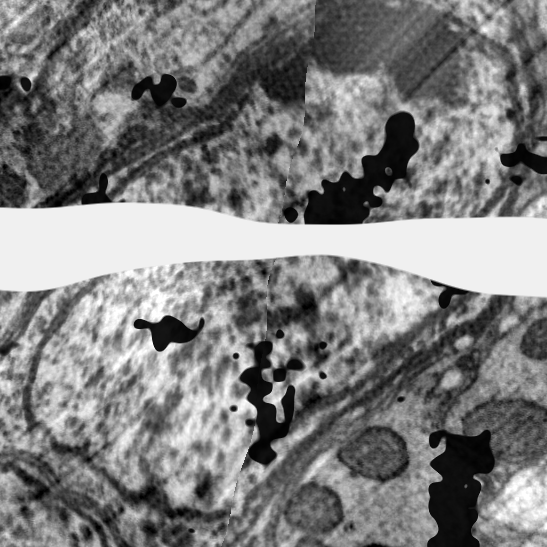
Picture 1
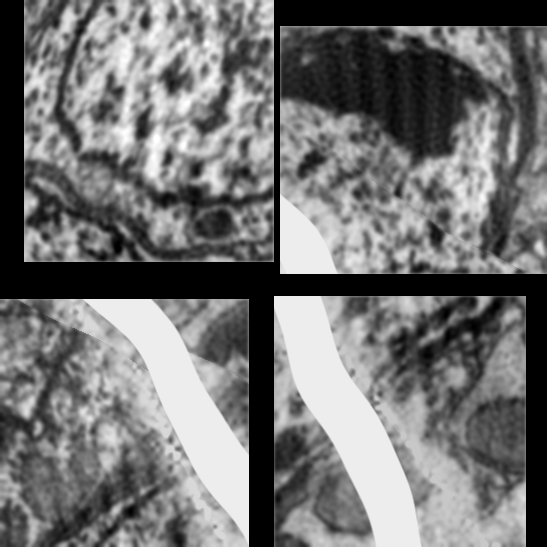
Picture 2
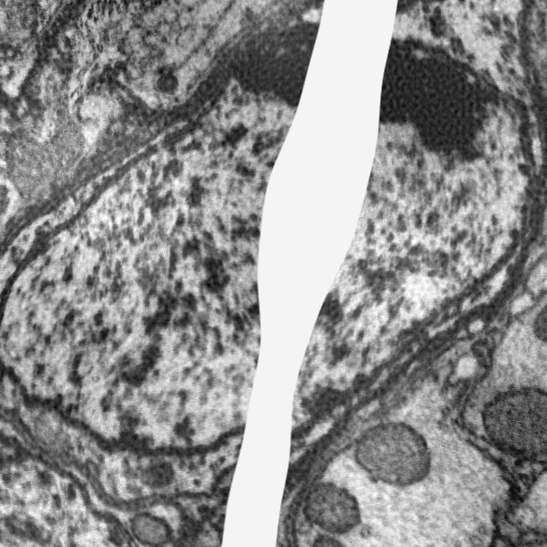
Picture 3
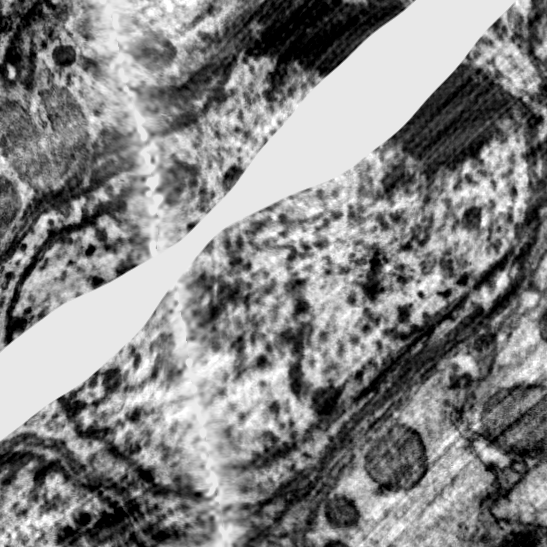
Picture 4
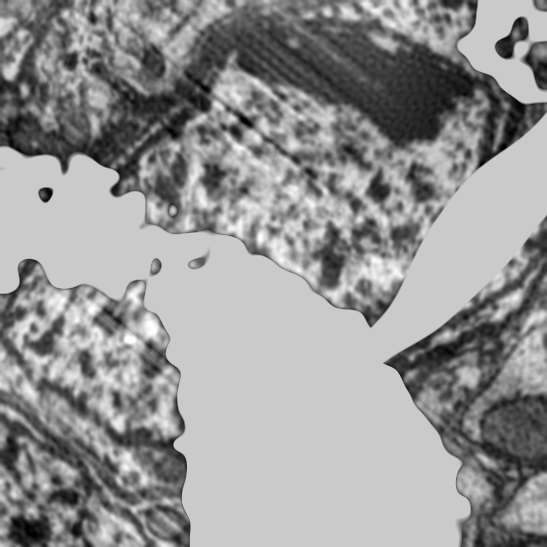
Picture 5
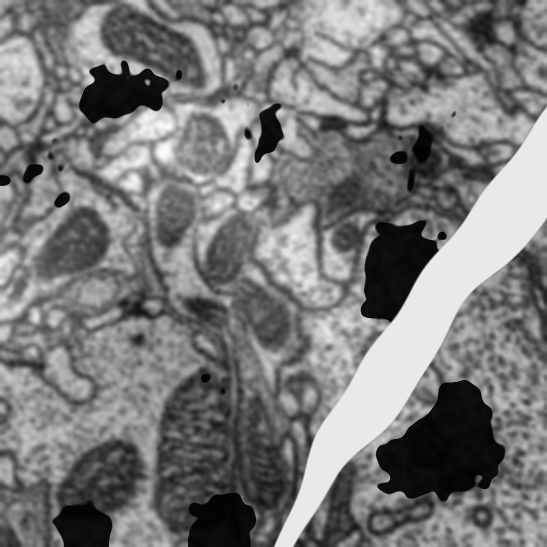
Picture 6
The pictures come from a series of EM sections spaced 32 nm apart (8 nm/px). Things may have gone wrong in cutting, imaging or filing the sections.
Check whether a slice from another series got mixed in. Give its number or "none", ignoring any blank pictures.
6

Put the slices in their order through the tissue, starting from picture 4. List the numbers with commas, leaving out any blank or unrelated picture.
4, 5, 2, 3, 1

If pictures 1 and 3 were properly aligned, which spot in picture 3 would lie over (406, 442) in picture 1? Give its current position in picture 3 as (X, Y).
(425, 442)

